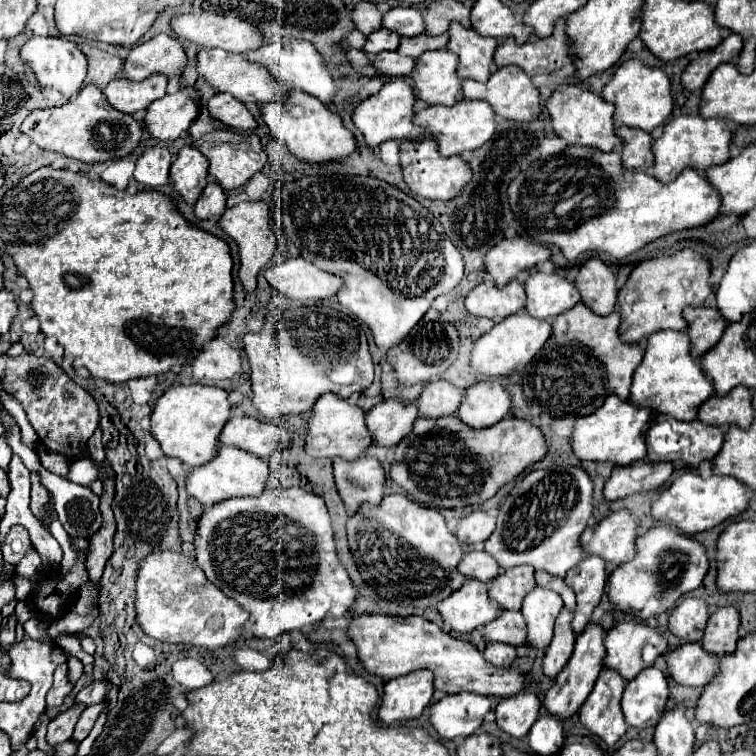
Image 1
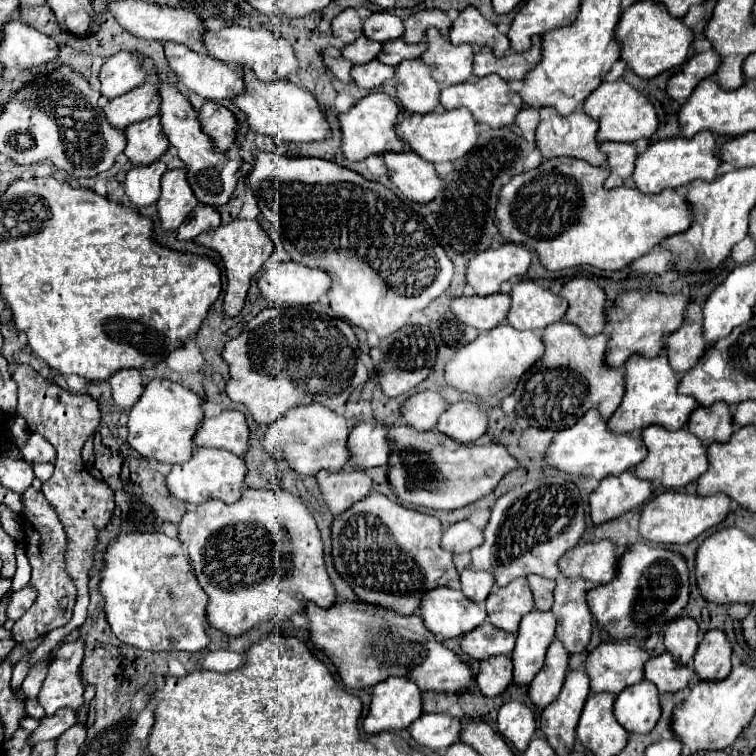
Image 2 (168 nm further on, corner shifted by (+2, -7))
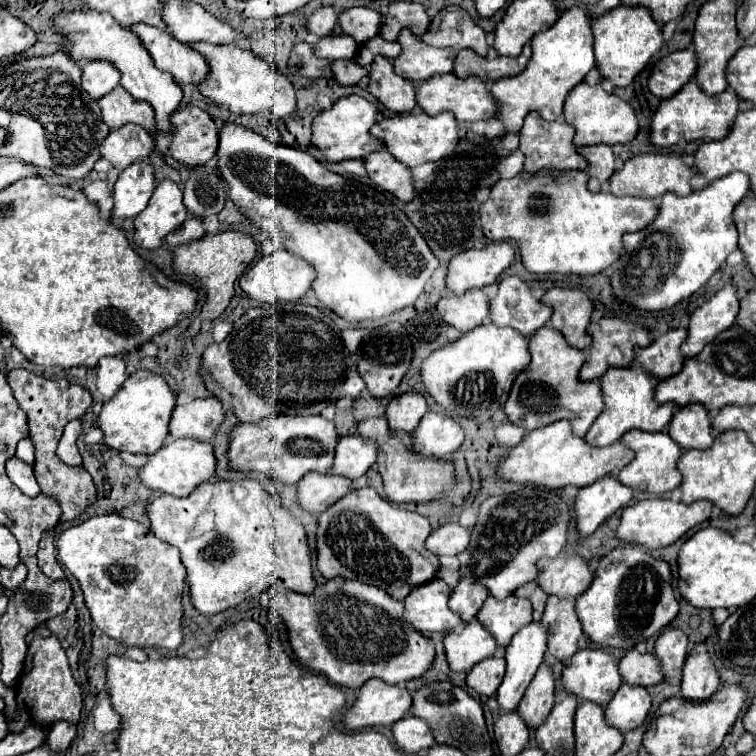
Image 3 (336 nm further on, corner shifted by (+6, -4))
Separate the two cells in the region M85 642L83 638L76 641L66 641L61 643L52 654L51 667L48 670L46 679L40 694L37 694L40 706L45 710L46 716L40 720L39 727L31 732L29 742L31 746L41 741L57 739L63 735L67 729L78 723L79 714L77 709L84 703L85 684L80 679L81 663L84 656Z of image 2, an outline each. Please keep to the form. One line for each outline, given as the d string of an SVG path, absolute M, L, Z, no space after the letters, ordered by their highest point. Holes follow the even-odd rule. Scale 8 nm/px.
M83 638L61 643L52 654L51 667L40 694L40 706L50 716L60 708L77 710L84 703L85 684L80 679L81 663L84 656Z
M60 708L56 713L42 717L39 727L31 732L29 737L31 746L41 741L58 740L67 729L78 723L78 717L77 710L69 708Z

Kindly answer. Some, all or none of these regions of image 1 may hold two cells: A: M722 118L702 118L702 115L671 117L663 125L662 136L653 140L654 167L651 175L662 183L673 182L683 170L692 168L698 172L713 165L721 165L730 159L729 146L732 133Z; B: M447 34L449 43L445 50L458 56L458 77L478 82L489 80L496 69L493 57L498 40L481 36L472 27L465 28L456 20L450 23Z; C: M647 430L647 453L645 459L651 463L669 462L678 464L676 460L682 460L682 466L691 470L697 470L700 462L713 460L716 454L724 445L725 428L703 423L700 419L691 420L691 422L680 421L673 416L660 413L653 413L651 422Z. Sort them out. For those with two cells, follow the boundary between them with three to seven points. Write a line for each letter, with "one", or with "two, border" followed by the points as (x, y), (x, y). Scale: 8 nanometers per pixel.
A: one
B: one
C: one

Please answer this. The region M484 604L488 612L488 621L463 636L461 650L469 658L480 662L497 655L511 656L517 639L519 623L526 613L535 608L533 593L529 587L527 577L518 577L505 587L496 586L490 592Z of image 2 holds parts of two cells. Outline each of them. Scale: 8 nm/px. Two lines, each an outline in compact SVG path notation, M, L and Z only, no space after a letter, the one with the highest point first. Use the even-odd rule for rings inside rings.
M518 577L505 587L496 586L485 601L488 621L497 629L517 634L519 623L535 608L527 577Z
M489 621L482 623L476 630L463 636L461 650L469 658L484 661L497 655L511 656L517 634L497 629Z

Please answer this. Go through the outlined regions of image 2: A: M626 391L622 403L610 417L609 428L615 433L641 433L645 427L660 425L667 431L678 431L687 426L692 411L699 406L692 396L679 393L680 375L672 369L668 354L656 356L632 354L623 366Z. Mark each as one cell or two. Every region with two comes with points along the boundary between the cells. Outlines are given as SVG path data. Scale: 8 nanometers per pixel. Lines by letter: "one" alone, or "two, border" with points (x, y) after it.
A: one

